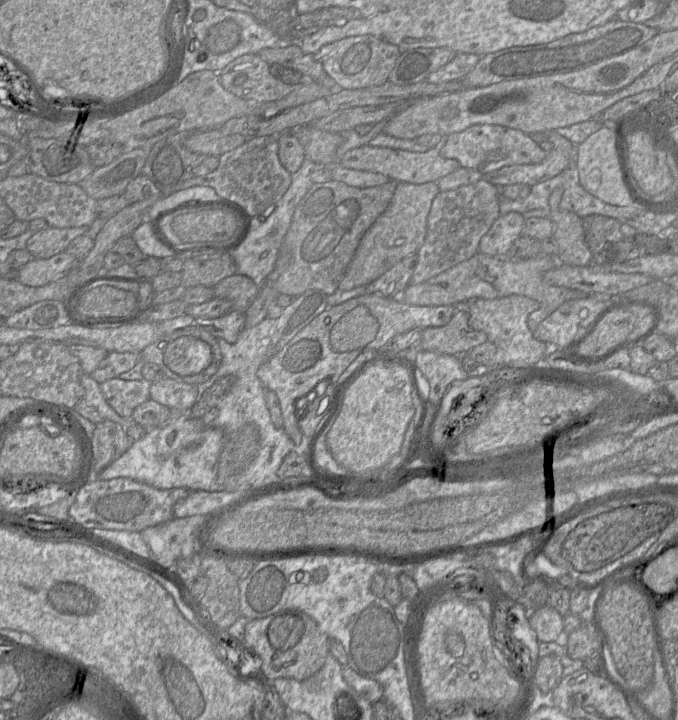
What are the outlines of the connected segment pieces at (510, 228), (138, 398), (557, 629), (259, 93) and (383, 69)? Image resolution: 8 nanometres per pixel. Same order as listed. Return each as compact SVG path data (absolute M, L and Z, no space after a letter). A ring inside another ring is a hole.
M512 211L500 215L481 238L479 251L493 257L506 257L514 241L523 234L524 223L521 213Z
M114 377L100 383L100 389L106 402L124 418L131 418L134 409L150 399L152 382L141 380L124 380Z
M547 604L529 612L529 624L536 632L539 642L554 642L556 640L563 640L564 636L569 635L564 632L563 617L556 609Z
M246 54L229 63L218 73L223 88L235 96L260 103L288 96L295 86L285 84L270 72L270 65L258 54Z
M359 35L324 45L313 57L342 90L356 90L381 86L389 81L400 55L401 49L394 44L373 35Z

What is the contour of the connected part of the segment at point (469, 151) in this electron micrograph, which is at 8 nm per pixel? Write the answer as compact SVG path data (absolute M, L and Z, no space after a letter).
M477 124L443 138L440 155L455 159L463 168L473 169L483 176L504 167L516 164L537 164L542 162L547 153L521 130L500 125Z

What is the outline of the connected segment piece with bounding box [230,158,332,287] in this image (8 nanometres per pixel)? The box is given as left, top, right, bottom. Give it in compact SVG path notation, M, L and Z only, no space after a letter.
M305 158L300 169L297 172L291 174L291 179L292 179L291 185L289 186L288 190L285 192L283 197L278 201L275 208L270 212L268 217L267 218L262 218L261 216L252 217L248 236L239 247L237 247L236 249L230 252L236 264L237 274L249 277L258 287L264 284L266 278L274 269L280 247L282 245L284 236L286 235L290 227L296 207L298 206L300 201L303 199L303 197L306 195L306 193L313 185L311 174L318 167L332 167L332 166L318 166L318 164L316 164L312 160Z

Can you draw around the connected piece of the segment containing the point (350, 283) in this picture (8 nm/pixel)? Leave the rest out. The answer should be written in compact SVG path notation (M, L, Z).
M398 182L389 206L362 237L338 289L347 291L368 285L404 257L417 253L426 238L428 215L439 192L437 182Z

